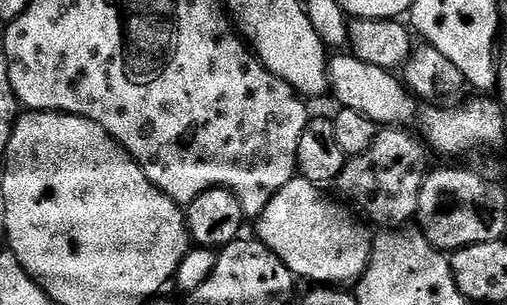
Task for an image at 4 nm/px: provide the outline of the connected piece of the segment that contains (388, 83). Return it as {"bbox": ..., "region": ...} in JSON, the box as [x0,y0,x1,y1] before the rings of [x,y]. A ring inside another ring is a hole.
{"bbox":[328,53,417,125],"region":[[[336,53],[331,56],[328,73],[331,94],[336,94],[343,109],[354,109],[373,119],[377,125],[408,125],[416,115],[417,100],[393,72],[378,69],[378,65],[366,65],[366,61],[351,53]]]}

